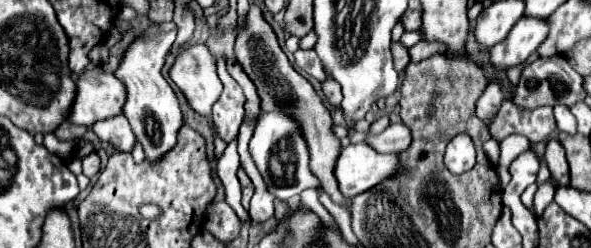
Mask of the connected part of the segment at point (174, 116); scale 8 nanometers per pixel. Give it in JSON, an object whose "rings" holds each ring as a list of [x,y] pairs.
{"rings":[[[173,22],[153,24],[147,30],[147,34],[143,34],[143,38],[131,44],[121,66],[115,72],[127,86],[127,104],[123,108],[123,114],[127,116],[137,136],[137,142],[143,146],[145,158],[151,164],[155,164],[155,160],[163,158],[169,150],[173,150],[173,146],[177,144],[179,128],[183,126],[183,114],[179,110],[177,94],[161,74],[161,68],[165,64],[165,54],[171,50],[175,38],[177,38],[177,26]]]}

